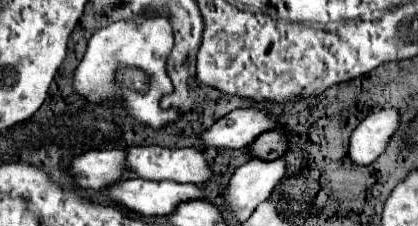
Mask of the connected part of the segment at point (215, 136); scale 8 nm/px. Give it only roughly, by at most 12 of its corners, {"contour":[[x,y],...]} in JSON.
{"contour":[[240,108],[202,134],[214,148],[246,148],[276,126],[264,108]]}

